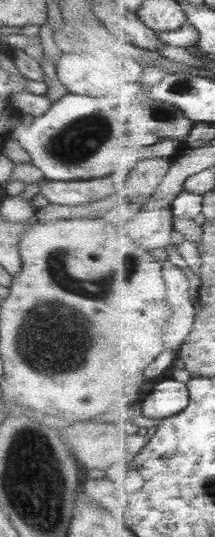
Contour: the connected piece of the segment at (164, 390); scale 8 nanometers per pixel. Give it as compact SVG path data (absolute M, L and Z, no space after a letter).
M173 378L161 381L148 396L143 398L142 410L147 419L163 421L181 412L191 404L187 384Z

